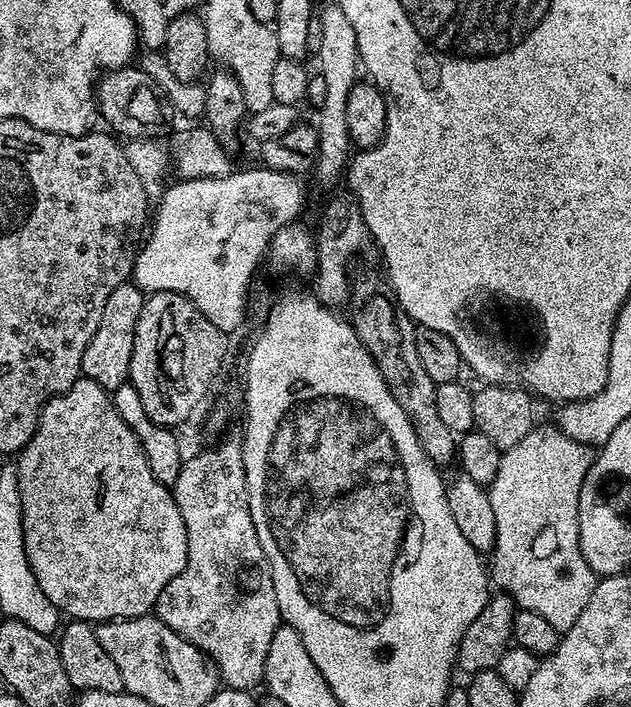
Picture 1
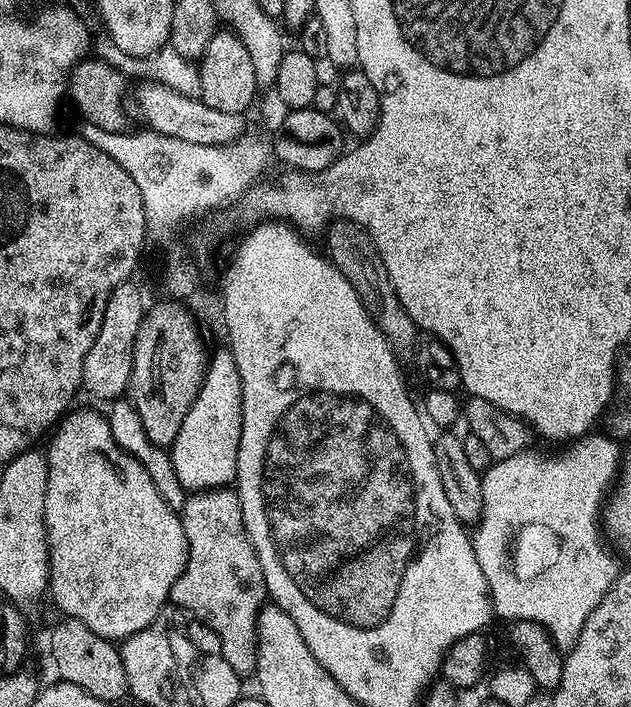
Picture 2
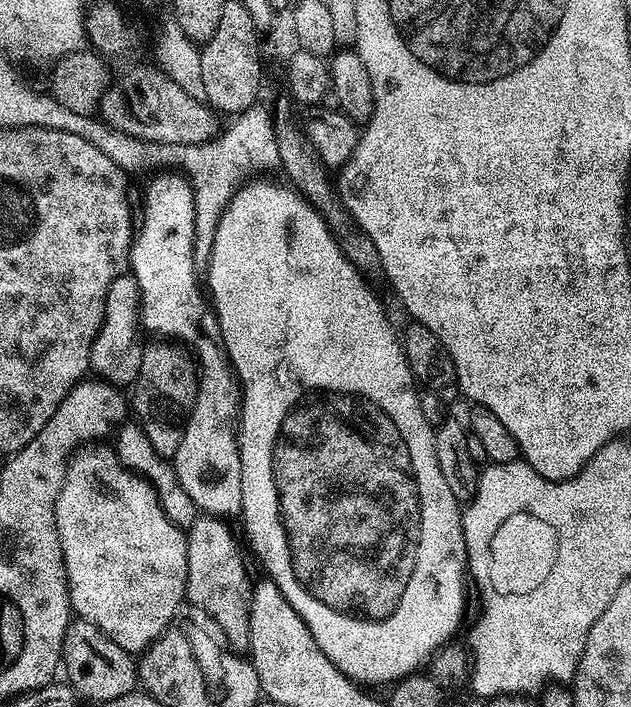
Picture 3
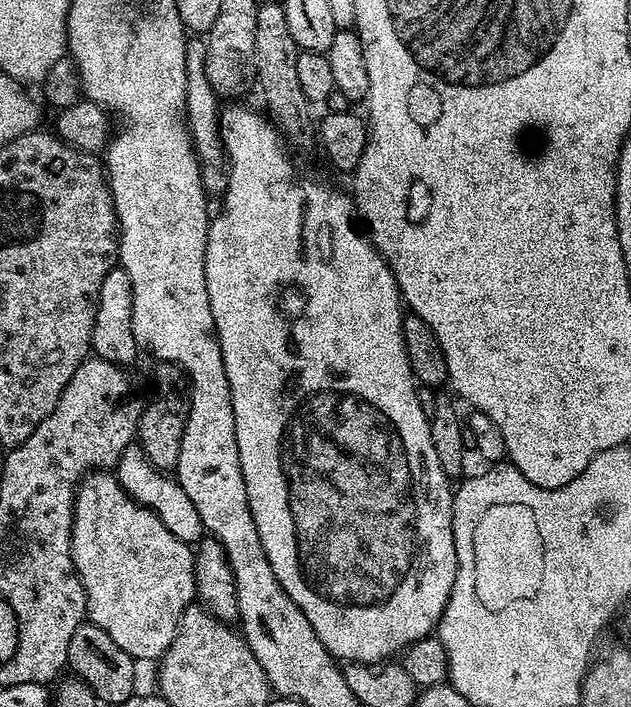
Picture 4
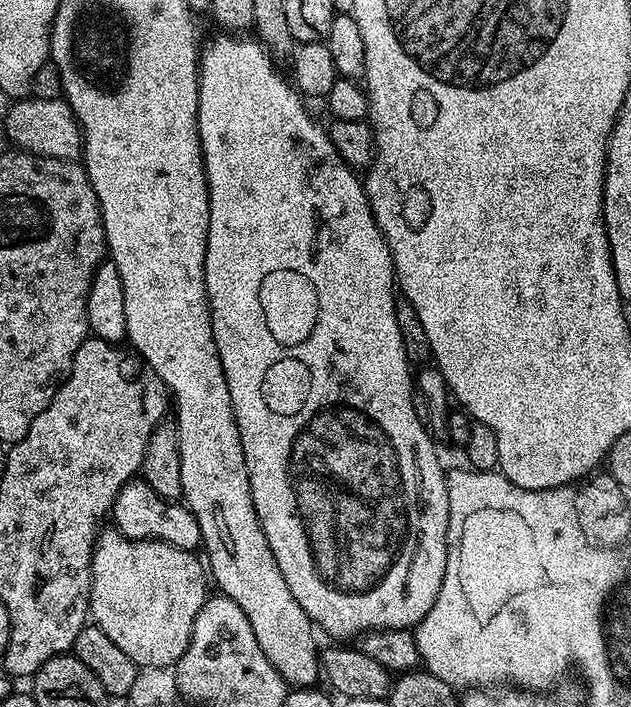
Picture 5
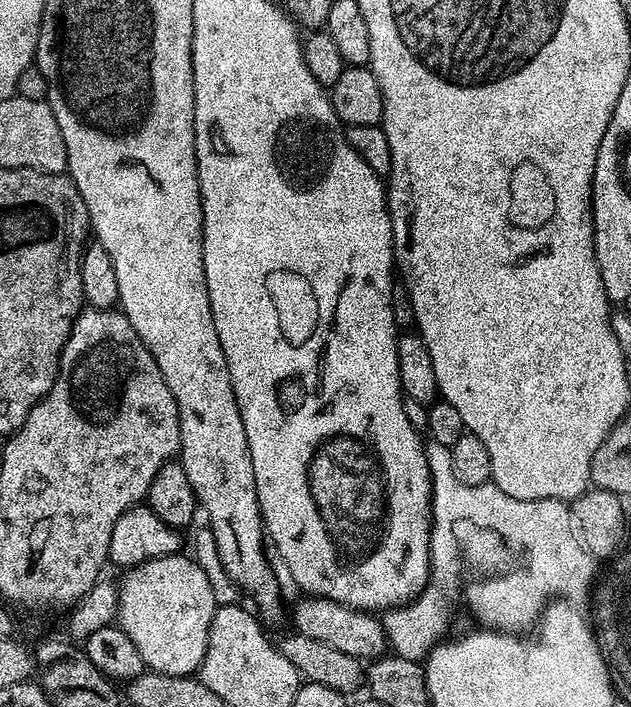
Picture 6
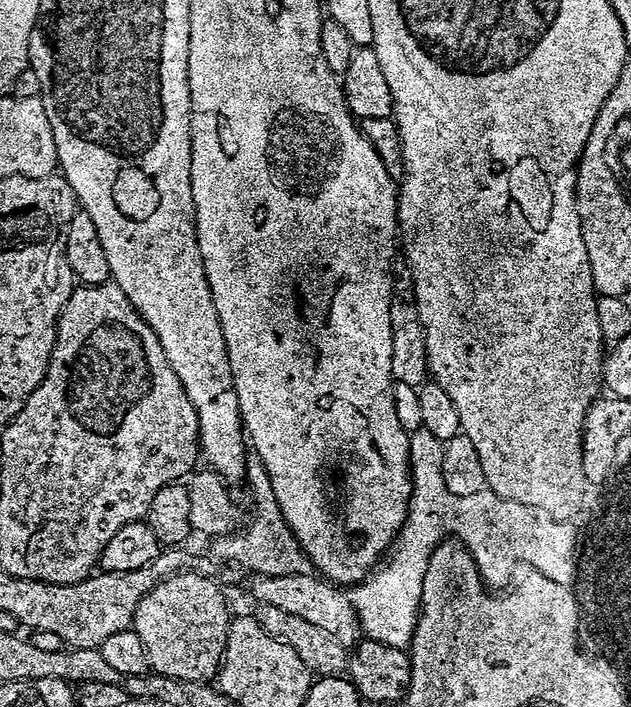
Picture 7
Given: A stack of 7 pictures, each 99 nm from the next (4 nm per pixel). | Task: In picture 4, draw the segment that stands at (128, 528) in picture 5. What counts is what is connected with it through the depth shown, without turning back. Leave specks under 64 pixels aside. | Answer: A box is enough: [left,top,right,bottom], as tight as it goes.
[114,442,205,545]

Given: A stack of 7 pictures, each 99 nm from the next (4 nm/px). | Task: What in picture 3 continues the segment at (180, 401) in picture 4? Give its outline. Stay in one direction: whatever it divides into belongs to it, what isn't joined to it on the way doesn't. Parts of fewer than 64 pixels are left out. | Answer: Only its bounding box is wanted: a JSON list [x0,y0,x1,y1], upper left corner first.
[134,343,198,458]

